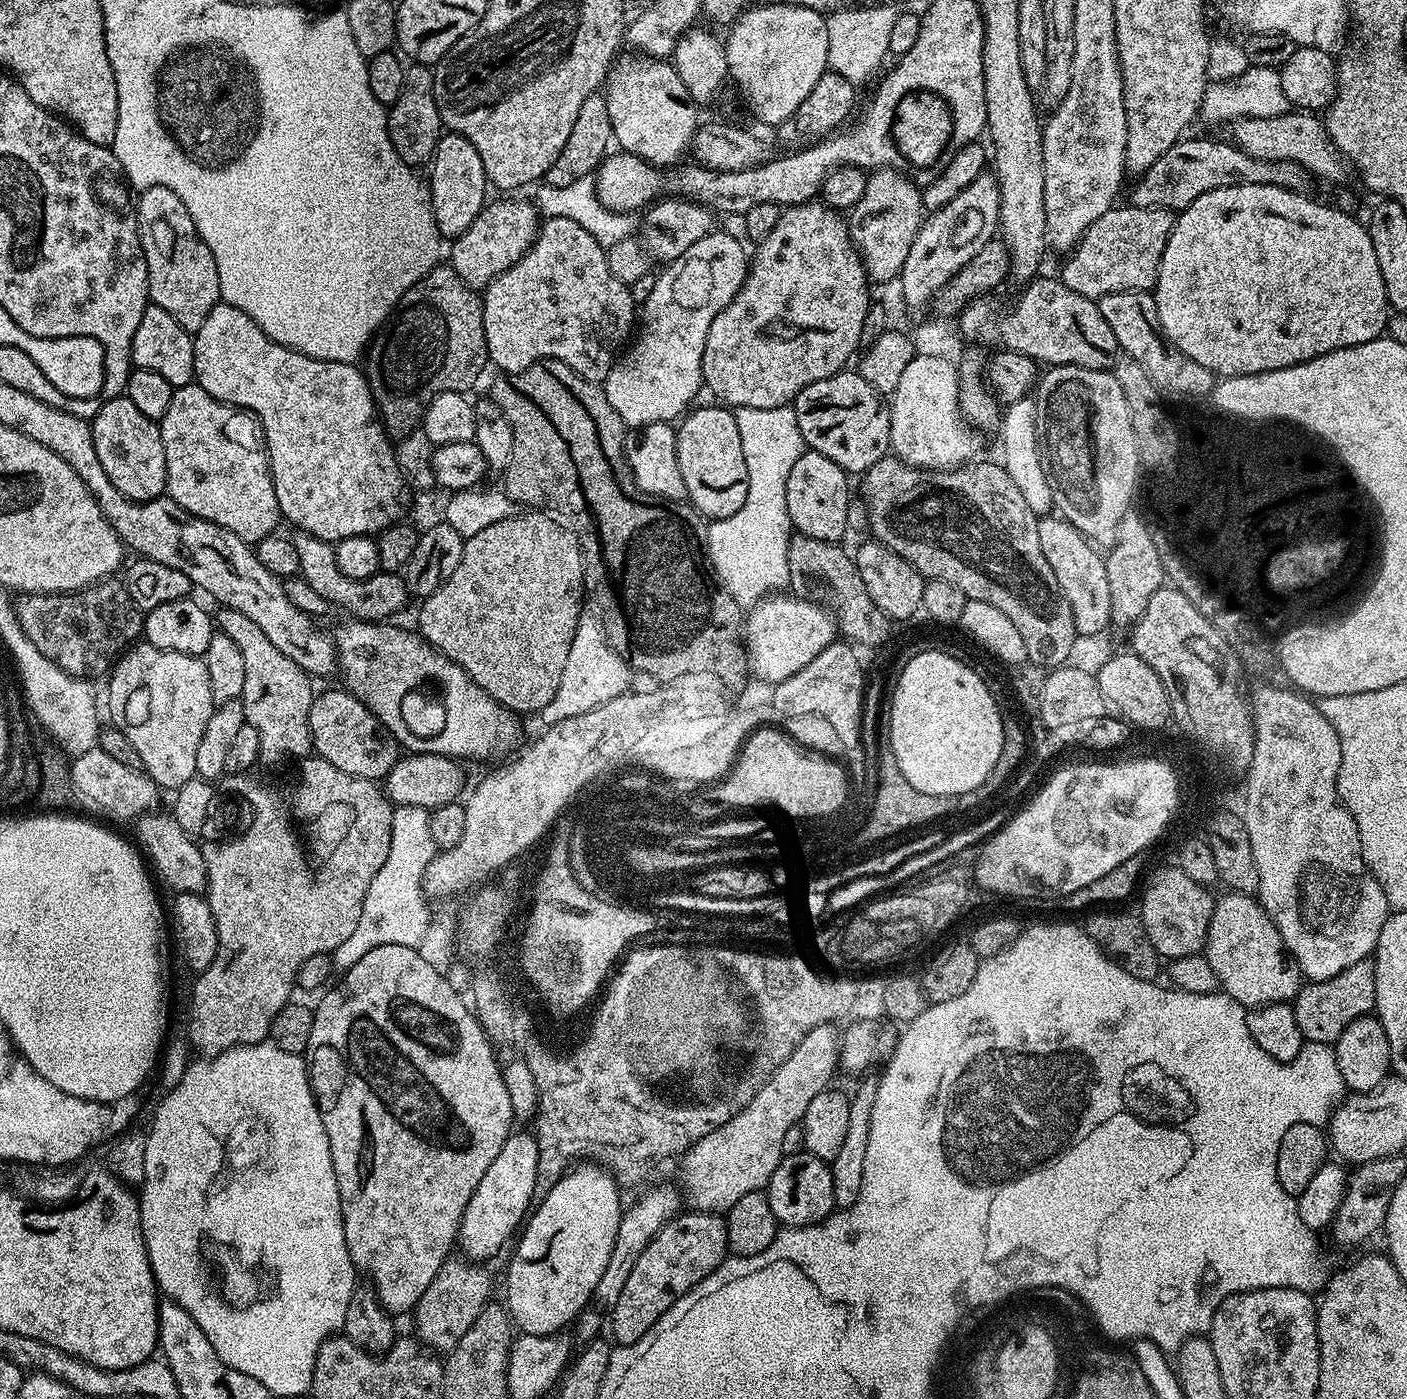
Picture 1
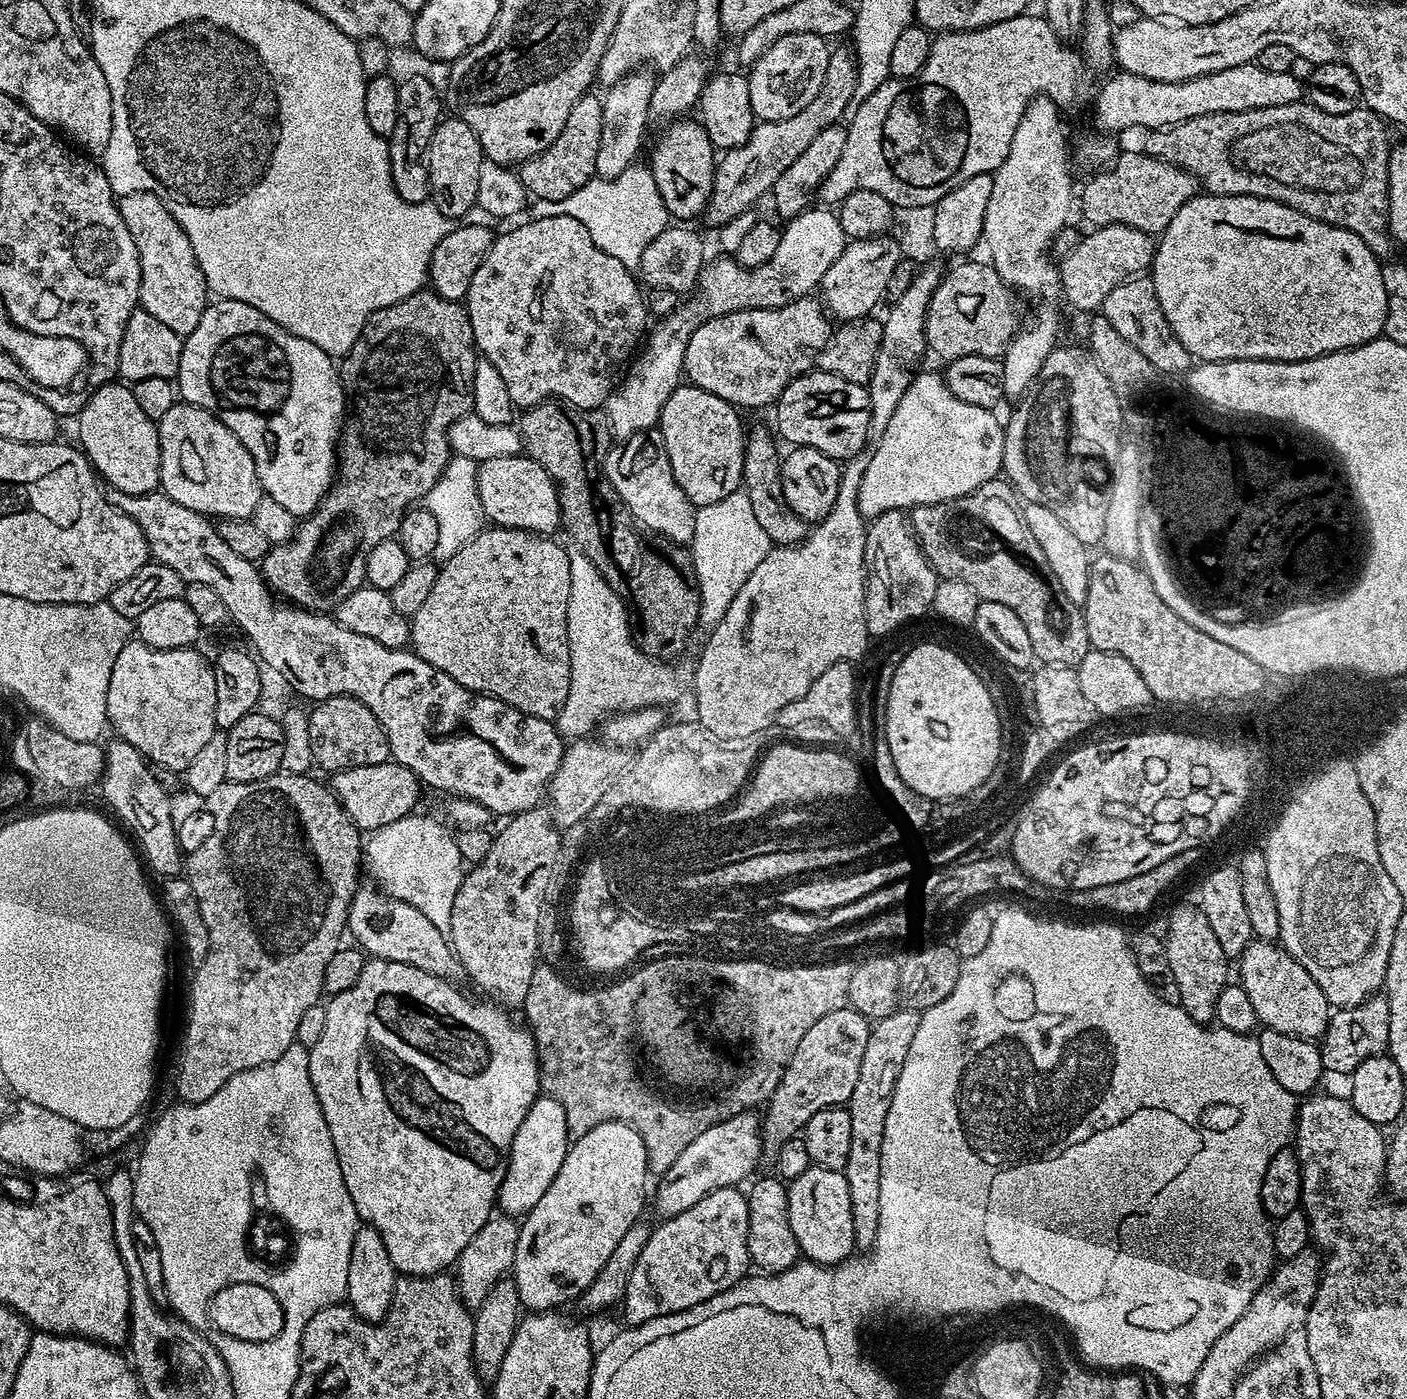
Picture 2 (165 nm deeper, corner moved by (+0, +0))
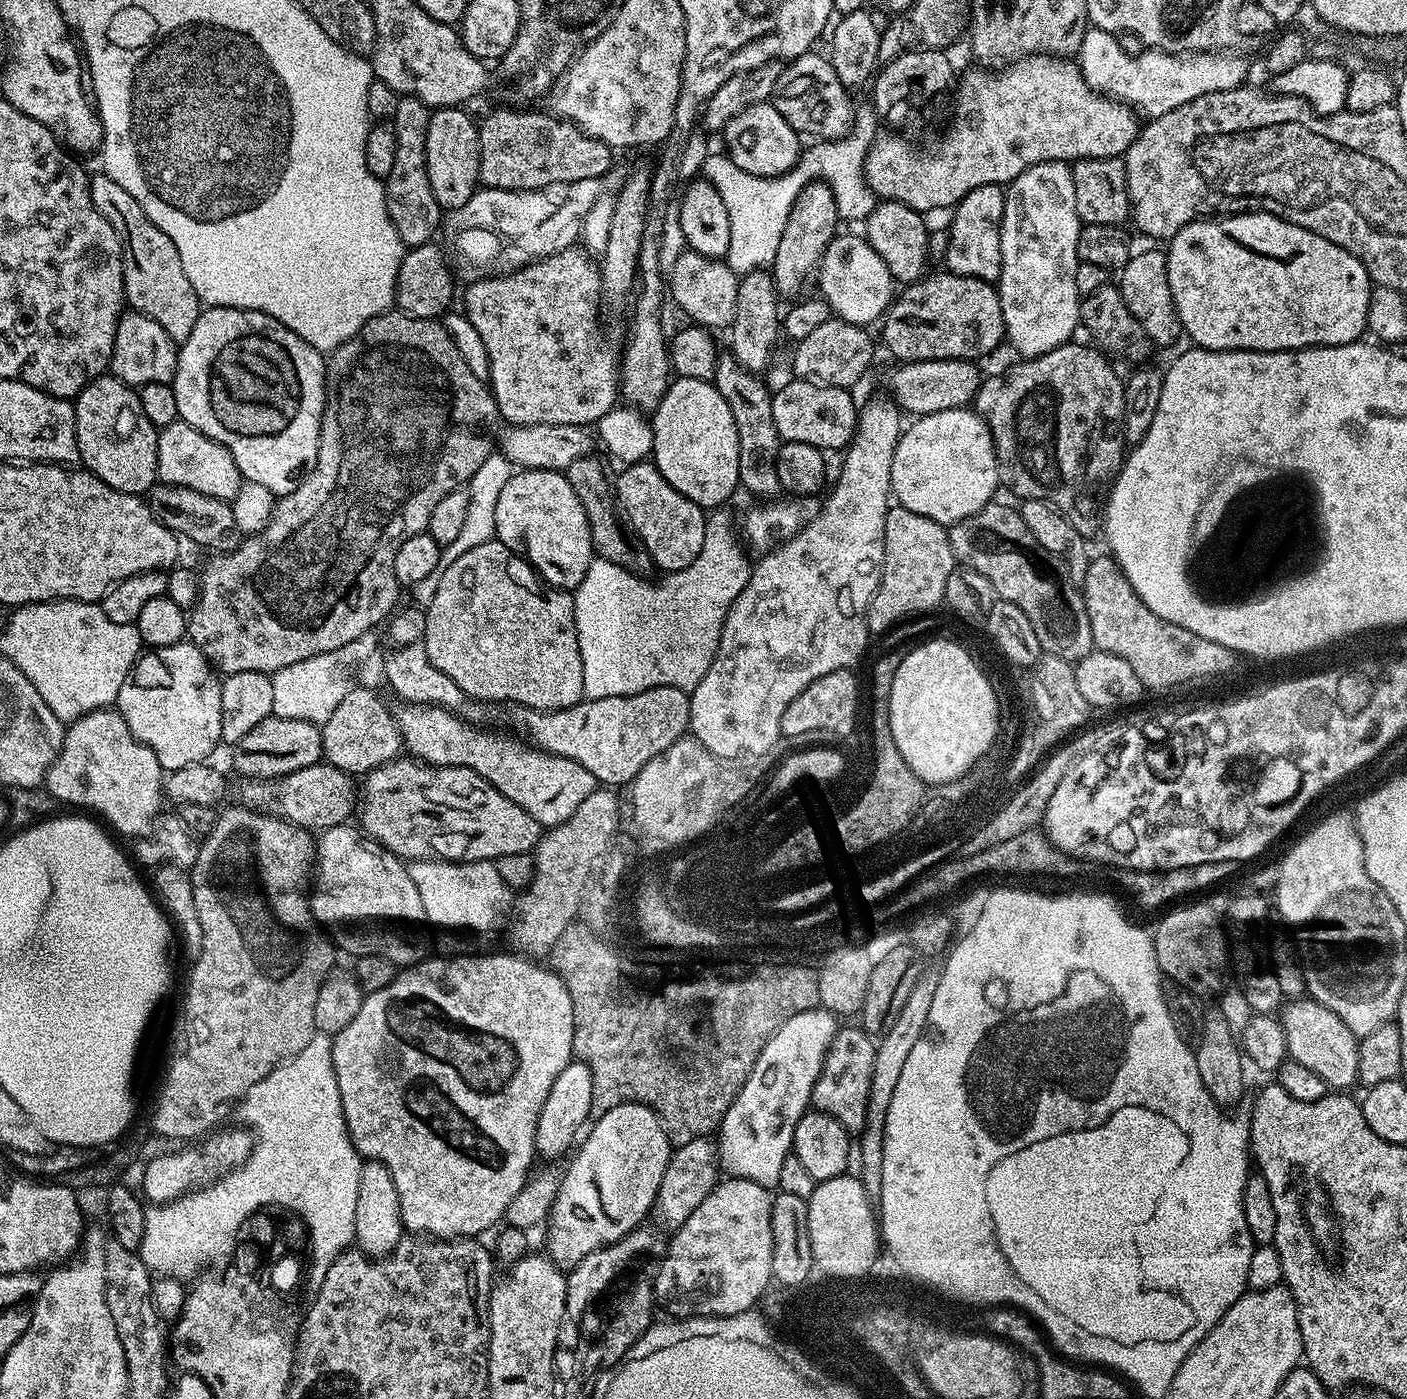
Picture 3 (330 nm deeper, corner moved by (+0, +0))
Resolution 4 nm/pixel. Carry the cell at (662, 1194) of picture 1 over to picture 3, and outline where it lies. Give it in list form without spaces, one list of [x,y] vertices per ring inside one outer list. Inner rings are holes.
[[[823,1006],[794,1014],[792,1018],[769,1038],[762,1054],[758,1054],[758,1062],[750,1070],[742,1090],[734,1098],[730,1110],[720,1120],[716,1155],[718,1163],[729,1177],[738,1180],[753,1180],[758,1186],[769,1190],[779,1189],[782,1162],[792,1152],[792,1139],[798,1122],[809,1111],[812,1103],[814,1082],[818,1082],[818,1074],[824,1065],[824,1059],[832,1039],[838,1031],[838,1020],[833,1013]]]

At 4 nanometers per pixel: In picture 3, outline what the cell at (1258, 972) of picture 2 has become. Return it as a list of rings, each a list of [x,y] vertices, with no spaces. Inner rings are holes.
[[[1292,998],[1283,1005],[1278,1019],[1284,1027],[1290,1059],[1302,1062],[1302,1066],[1318,1074],[1329,1089],[1348,1090],[1351,1084],[1357,1083],[1360,1057],[1358,1037],[1352,1033],[1350,1026],[1346,1026],[1346,1022],[1342,1022],[1342,1018],[1338,1018],[1338,1014],[1334,1014],[1334,1010],[1311,998]]]

